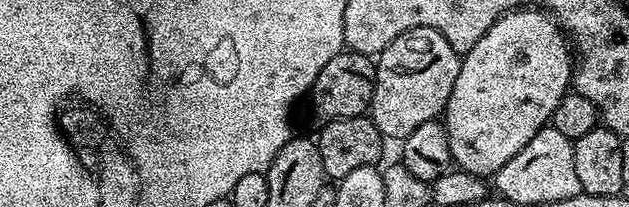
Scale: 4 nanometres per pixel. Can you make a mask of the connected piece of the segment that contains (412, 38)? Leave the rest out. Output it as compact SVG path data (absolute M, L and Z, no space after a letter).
M410 28L401 33L378 54L375 63L375 88L369 117L377 125L379 132L388 140L402 141L409 133L413 133L413 129L425 125L425 121L439 119L446 112L449 93L453 93L453 85L457 85L457 75L462 64L461 55L437 29Z

